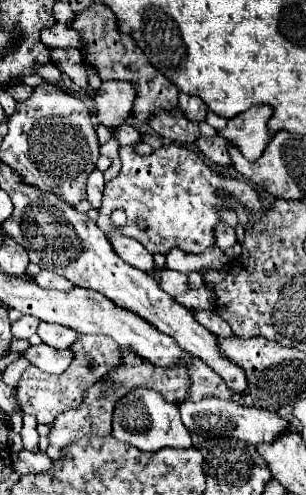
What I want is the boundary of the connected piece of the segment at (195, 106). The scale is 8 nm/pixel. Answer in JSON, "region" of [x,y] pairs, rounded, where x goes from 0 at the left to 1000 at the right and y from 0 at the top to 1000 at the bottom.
{"region":[[[592,186],[585,190],[585,214],[592,214],[592,226],[605,230],[605,238],[618,238],[631,246],[663,246],[676,234],[676,214],[644,194],[618,194],[618,190]]]}

